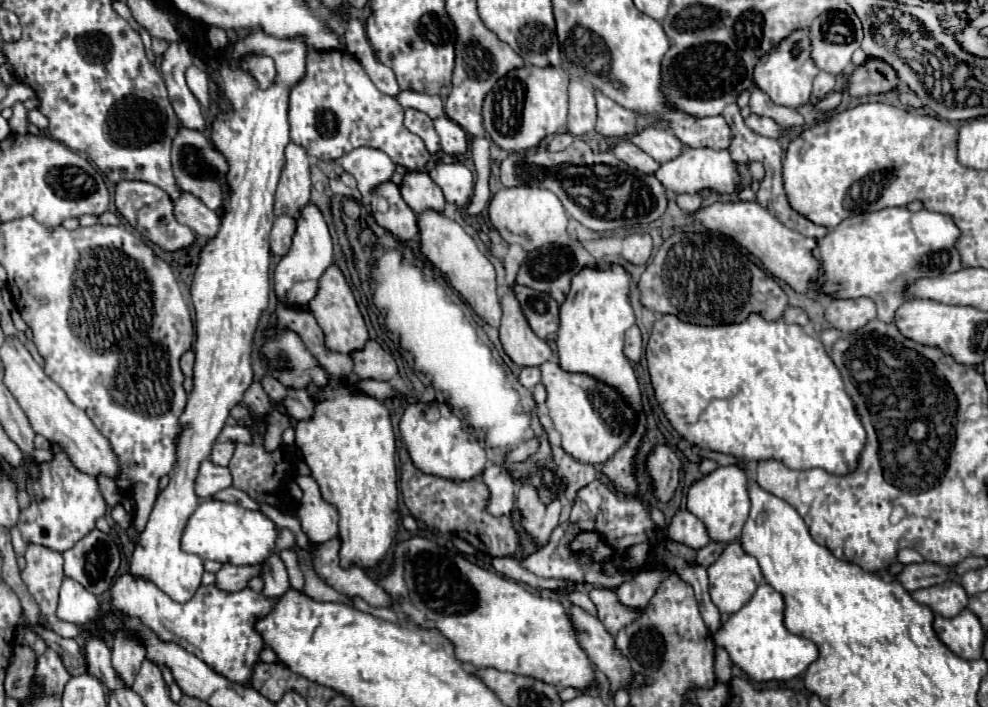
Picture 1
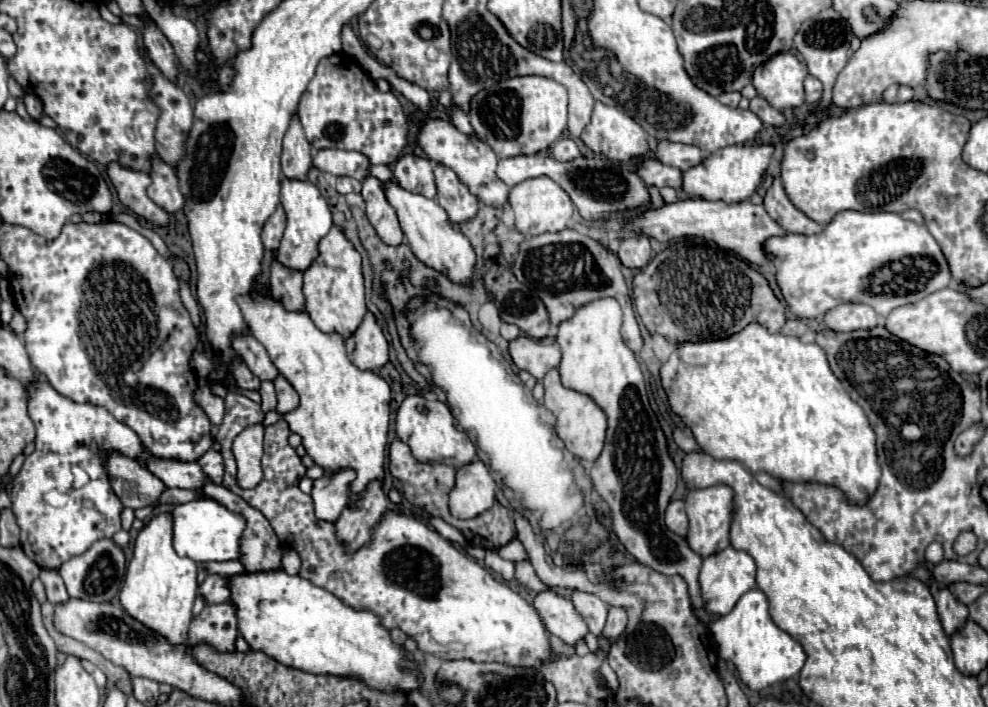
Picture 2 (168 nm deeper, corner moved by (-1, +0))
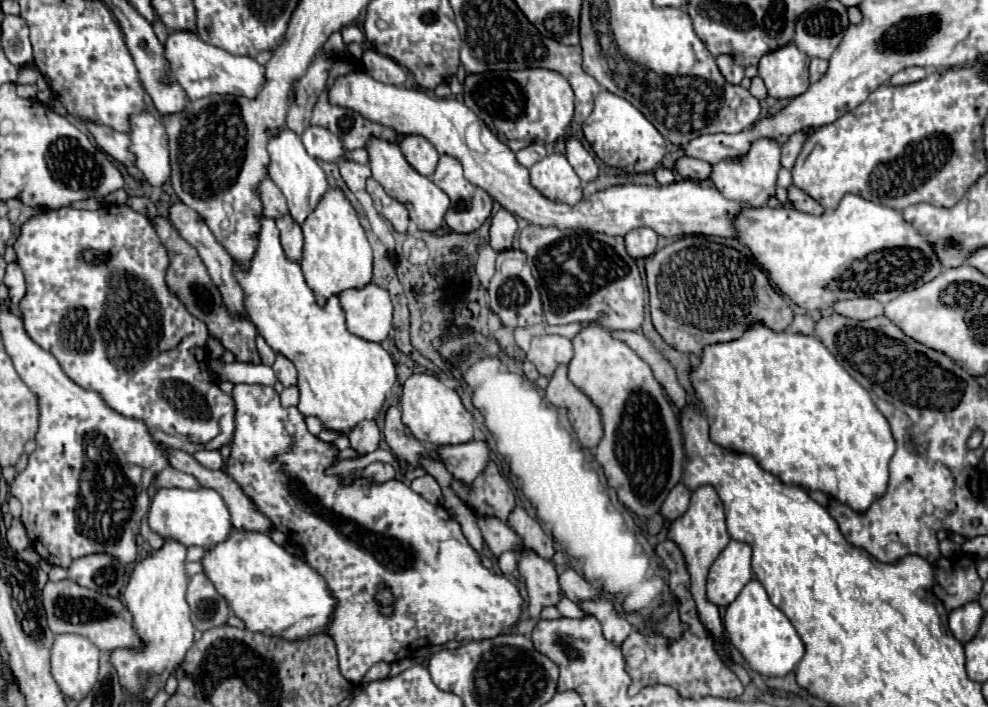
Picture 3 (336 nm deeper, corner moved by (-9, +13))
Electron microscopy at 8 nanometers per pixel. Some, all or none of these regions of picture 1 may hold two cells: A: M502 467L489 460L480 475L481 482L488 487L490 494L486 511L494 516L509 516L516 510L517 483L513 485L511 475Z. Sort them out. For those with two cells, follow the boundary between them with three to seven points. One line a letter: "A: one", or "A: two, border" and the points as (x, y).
A: one

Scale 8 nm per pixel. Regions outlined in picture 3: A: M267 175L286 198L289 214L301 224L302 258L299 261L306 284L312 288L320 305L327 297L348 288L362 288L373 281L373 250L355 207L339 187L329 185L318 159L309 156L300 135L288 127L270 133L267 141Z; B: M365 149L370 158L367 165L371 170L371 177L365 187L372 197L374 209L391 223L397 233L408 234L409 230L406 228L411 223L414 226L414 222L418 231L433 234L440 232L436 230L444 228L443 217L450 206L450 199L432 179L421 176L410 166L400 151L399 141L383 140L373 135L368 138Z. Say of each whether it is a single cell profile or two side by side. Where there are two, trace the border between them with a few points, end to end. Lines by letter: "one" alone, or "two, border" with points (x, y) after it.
A: two, border (329, 185), (309, 214), (301, 222), (301, 225)
B: two, border (370, 177), (406, 208), (408, 219), (411, 222)

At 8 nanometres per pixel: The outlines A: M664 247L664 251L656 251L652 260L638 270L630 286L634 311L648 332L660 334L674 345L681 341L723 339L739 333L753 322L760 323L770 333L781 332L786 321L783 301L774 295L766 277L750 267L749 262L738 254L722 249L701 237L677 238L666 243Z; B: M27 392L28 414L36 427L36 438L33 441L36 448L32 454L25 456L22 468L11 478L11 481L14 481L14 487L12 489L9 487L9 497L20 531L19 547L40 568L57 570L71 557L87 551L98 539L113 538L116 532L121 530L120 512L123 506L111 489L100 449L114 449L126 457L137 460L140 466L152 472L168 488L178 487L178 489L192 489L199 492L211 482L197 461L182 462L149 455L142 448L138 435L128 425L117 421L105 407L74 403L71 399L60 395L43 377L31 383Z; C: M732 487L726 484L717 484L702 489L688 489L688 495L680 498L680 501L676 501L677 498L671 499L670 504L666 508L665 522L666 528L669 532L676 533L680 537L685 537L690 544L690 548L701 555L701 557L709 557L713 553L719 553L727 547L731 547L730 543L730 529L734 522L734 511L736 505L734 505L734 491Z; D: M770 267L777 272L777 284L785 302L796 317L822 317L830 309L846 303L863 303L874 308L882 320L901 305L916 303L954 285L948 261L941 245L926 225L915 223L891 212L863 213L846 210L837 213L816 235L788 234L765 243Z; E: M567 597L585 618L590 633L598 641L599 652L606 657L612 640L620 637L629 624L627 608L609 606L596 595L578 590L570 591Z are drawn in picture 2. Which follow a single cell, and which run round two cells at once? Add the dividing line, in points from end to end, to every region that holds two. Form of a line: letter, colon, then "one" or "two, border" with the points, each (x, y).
A: one
B: one
C: two, border (683, 497), (684, 509), (688, 520), (686, 537)
D: one
E: two, border (609, 606), (604, 634), (611, 640)

